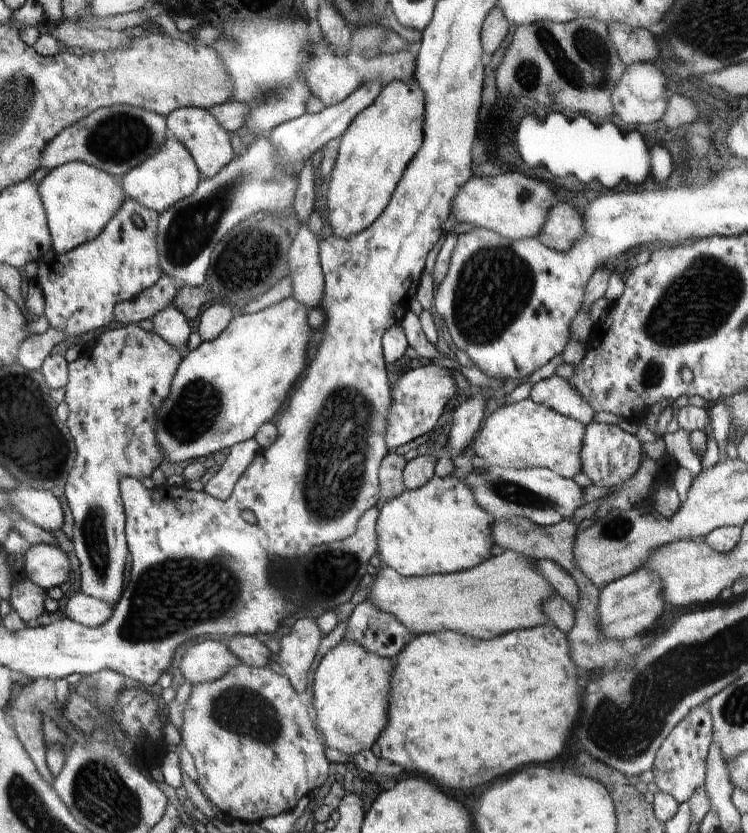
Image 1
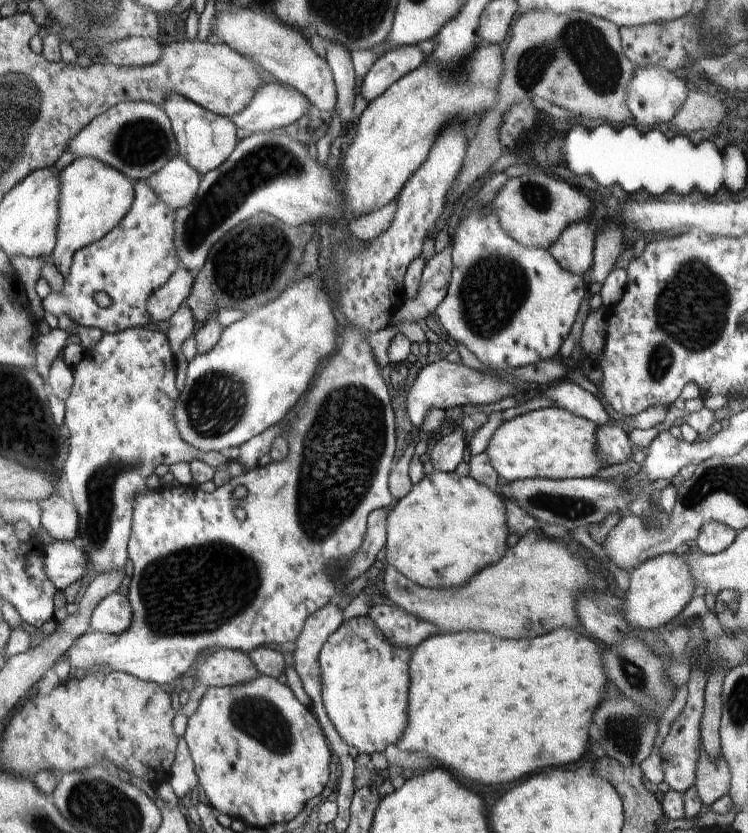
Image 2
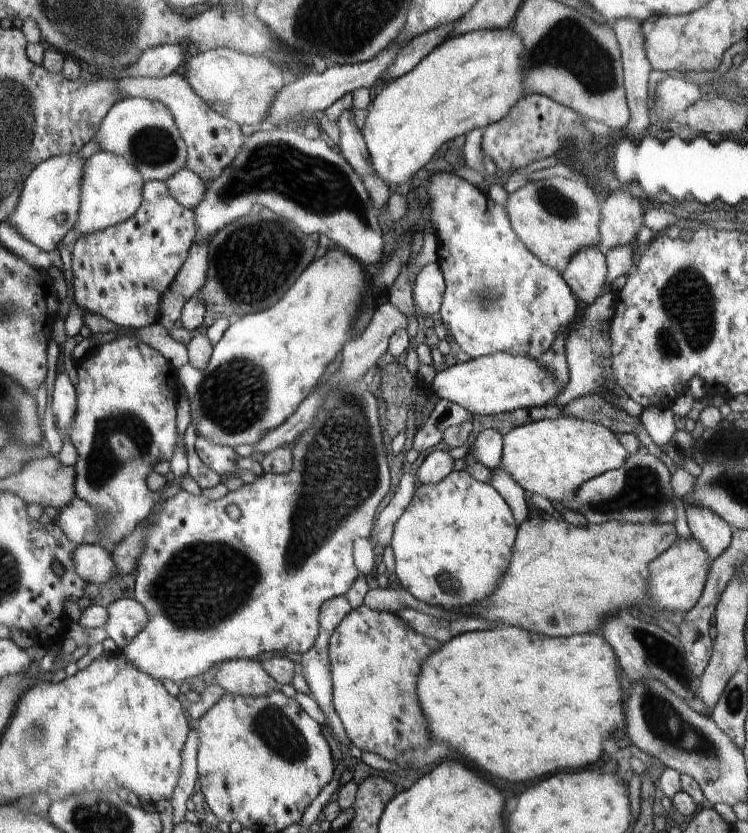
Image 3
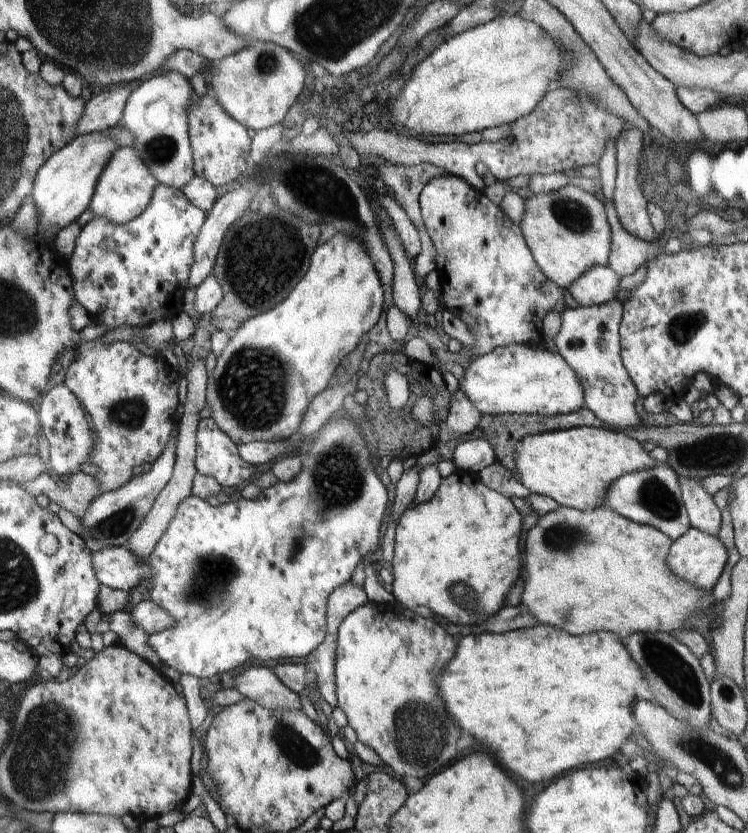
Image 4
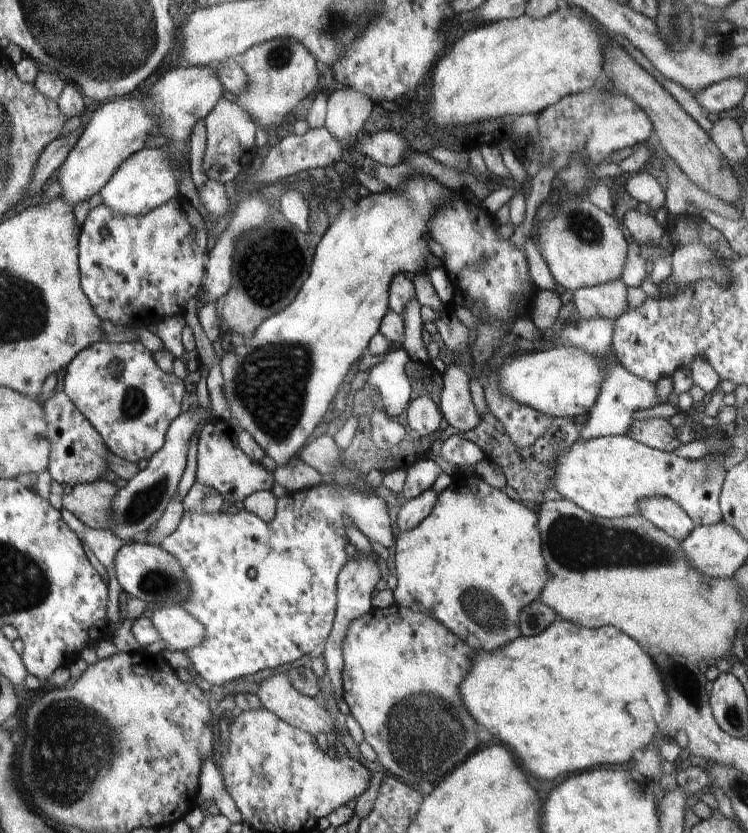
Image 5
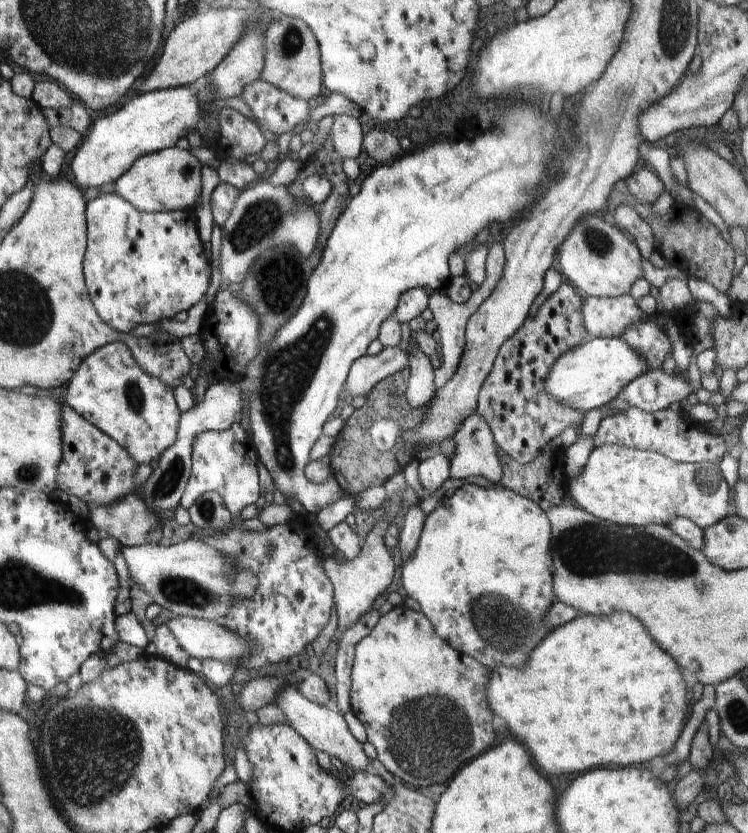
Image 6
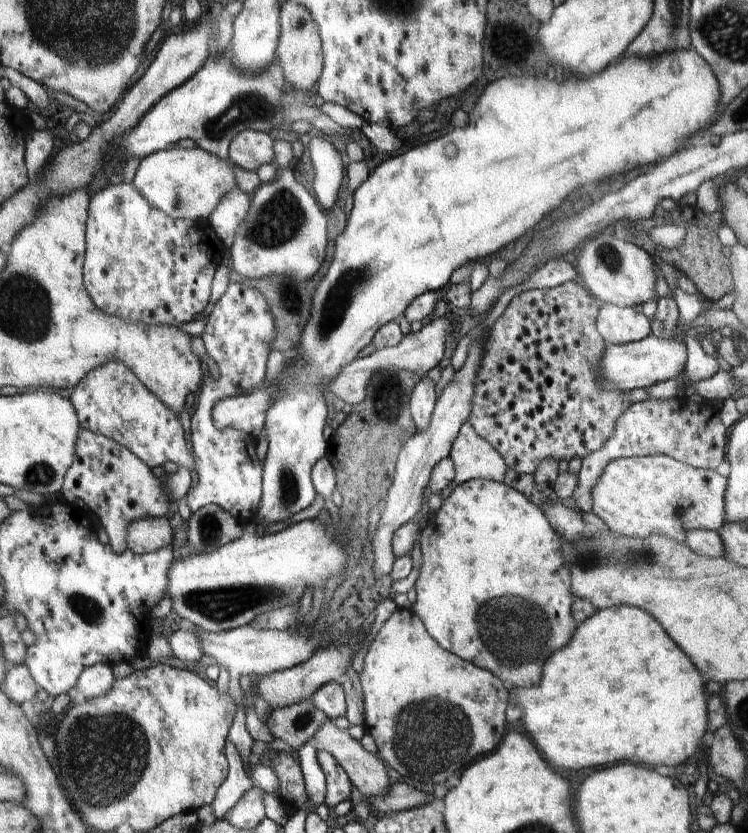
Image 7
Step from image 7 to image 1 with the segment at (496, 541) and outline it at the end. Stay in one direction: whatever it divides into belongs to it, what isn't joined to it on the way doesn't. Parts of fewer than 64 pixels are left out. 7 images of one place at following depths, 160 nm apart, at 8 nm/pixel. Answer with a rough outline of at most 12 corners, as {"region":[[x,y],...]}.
{"region":[[466,479],[384,502],[377,545],[405,577],[491,557],[495,518]]}

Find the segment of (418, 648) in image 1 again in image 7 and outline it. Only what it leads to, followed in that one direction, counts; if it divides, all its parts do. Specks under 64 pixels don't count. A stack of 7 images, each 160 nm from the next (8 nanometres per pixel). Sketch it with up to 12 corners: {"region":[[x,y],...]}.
{"region":[[634,606],[600,609],[512,704],[554,769],[676,767],[706,680]]}

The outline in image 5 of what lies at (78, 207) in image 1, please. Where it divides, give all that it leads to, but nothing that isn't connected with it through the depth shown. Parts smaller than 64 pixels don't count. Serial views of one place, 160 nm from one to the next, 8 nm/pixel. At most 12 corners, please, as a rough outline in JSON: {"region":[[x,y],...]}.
{"region":[[143,149],[100,190],[102,204],[141,216],[179,197],[170,152]]}

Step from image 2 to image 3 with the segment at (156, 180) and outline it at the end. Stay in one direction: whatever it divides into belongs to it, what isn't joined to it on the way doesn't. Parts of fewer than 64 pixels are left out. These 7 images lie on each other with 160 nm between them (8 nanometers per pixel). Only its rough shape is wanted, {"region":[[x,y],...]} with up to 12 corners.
{"region":[[180,169],[165,182],[174,200],[195,209],[206,181]]}

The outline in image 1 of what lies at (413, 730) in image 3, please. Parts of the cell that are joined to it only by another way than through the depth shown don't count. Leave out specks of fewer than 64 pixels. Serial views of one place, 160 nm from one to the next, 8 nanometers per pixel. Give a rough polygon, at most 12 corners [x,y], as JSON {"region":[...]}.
{"region":[[344,638],[322,656],[311,713],[326,747],[371,748],[391,659]]}

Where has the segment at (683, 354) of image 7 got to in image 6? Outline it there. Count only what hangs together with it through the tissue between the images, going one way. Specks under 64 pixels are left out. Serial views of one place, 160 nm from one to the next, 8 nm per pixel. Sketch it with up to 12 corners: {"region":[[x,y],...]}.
{"region":[[624,340],[562,352],[544,388],[586,413],[647,372]]}

